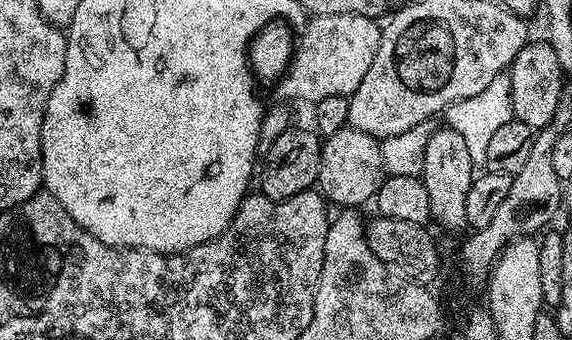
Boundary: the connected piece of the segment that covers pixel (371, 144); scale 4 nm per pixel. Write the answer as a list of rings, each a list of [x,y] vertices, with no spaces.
[[[351,129],[325,136],[316,187],[331,204],[339,203],[342,209],[358,209],[354,207],[368,202],[369,199],[371,202],[377,196],[383,178],[382,144],[378,139]]]

